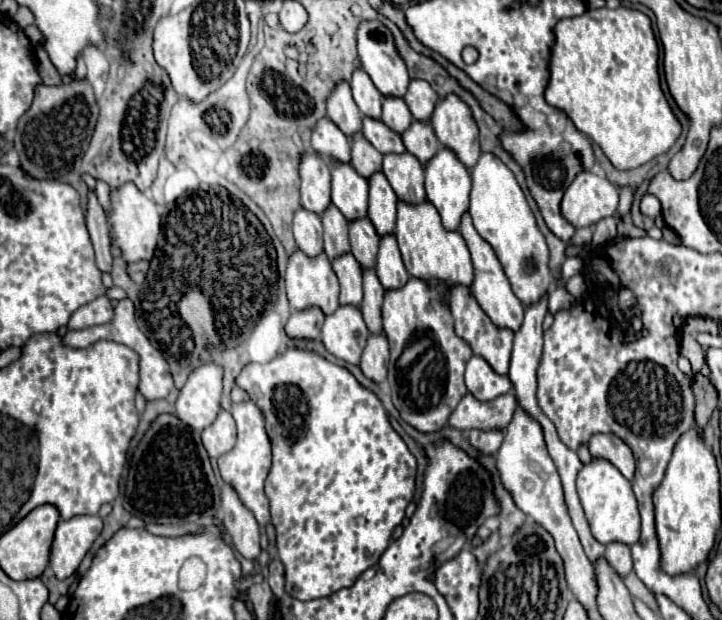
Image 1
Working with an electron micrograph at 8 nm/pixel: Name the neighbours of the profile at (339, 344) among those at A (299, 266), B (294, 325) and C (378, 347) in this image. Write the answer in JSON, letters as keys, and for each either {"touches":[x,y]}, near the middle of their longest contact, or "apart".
{"A":{"touches":[333,311]},"B":{"touches":[322,326]},"C":{"touches":[363,348]}}

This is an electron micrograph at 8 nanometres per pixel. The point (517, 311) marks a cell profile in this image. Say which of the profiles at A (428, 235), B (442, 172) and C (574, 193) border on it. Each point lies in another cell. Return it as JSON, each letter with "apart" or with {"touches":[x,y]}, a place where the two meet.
{"A":{"touches":[470,255]},"B":{"touches":[461,219]},"C":"apart"}

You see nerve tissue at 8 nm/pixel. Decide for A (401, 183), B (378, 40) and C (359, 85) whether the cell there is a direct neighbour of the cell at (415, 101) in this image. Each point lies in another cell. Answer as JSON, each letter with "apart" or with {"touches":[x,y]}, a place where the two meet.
{"A":"apart","B":{"touches":[407,87]},"C":"apart"}

